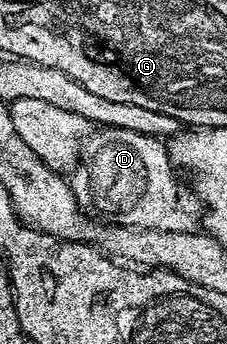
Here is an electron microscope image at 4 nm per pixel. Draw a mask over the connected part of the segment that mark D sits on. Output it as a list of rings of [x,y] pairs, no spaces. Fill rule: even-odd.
[[[103,128],[86,141],[81,159],[70,173],[69,185],[80,209],[107,224],[194,232],[205,212],[203,201],[179,181],[178,174],[162,139],[124,128]]]

